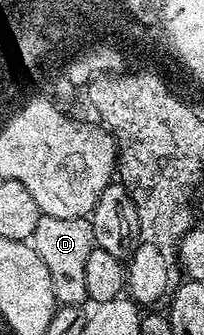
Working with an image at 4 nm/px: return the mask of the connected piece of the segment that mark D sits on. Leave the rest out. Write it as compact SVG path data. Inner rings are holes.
M43 214L36 224L32 245L36 256L40 256L48 267L55 303L58 306L82 306L87 301L88 292L84 284L84 264L88 261L88 255L96 249L89 217L61 218Z

